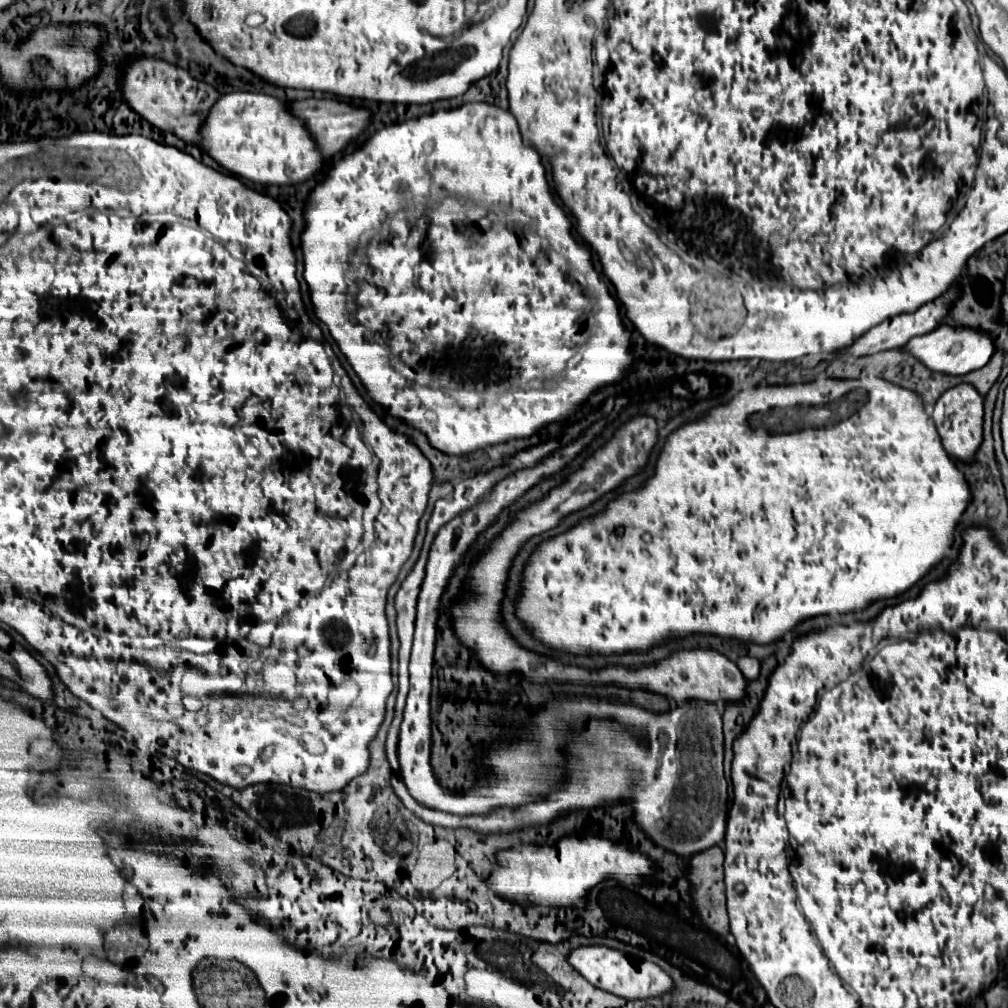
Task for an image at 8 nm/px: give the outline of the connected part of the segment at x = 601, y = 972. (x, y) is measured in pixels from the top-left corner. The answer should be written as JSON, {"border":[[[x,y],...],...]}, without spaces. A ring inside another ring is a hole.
{"border":[[[580,945],[568,953],[568,963],[594,987],[608,991],[612,995],[624,997],[624,999],[648,999],[648,997],[660,997],[674,991],[672,977],[662,969],[654,967],[652,961],[632,961],[624,951],[612,949],[606,945]]]}

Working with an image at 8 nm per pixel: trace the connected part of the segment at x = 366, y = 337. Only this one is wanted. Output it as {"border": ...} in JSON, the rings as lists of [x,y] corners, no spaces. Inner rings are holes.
{"border":[[[466,103],[458,109],[450,109],[450,111],[436,111],[432,115],[424,115],[420,119],[410,119],[410,121],[404,121],[404,123],[396,123],[392,127],[386,127],[386,129],[380,129],[376,131],[356,153],[352,155],[346,155],[344,159],[336,161],[334,167],[330,169],[328,177],[310,193],[308,197],[308,205],[306,205],[306,229],[302,233],[302,249],[304,249],[304,279],[308,283],[308,289],[310,289],[310,295],[312,295],[312,303],[314,303],[314,313],[320,321],[324,321],[332,333],[332,337],[336,339],[336,343],[340,345],[340,351],[346,355],[348,363],[354,367],[354,371],[358,373],[358,377],[362,379],[364,387],[368,389],[368,395],[384,405],[394,417],[400,417],[400,419],[406,419],[408,423],[416,425],[418,429],[422,429],[428,439],[430,439],[430,445],[436,445],[440,447],[440,451],[446,451],[450,455],[466,455],[474,449],[482,449],[486,445],[496,445],[496,443],[502,443],[502,441],[508,441],[508,439],[514,439],[514,437],[528,437],[532,435],[534,431],[538,431],[540,427],[548,425],[550,421],[560,421],[560,419],[566,419],[570,413],[574,413],[586,399],[592,391],[596,391],[598,387],[604,387],[604,385],[610,385],[614,381],[620,381],[626,373],[626,369],[630,369],[632,365],[632,355],[628,351],[628,345],[630,345],[630,339],[628,339],[628,333],[620,321],[620,315],[618,315],[618,305],[616,301],[610,297],[608,289],[604,287],[604,283],[598,279],[598,271],[592,267],[592,261],[590,261],[590,251],[578,243],[574,239],[572,233],[572,225],[564,213],[564,209],[556,203],[552,191],[550,191],[550,185],[546,181],[546,169],[544,169],[544,163],[542,163],[542,157],[538,155],[536,149],[528,147],[522,143],[520,139],[520,131],[518,131],[518,125],[516,125],[516,119],[510,111],[504,111],[500,107],[494,107],[494,105],[488,105],[488,103]],[[360,245],[364,248],[368,248],[368,259],[366,259],[366,267],[372,269],[372,275],[368,279],[360,279],[358,285],[360,285],[360,291],[356,295],[356,299],[348,293],[346,289],[346,283],[344,283],[344,277],[346,277],[346,271],[348,271],[348,263],[350,263],[350,257],[354,255],[356,247]],[[586,319],[588,323],[592,321],[592,327],[590,329],[590,335],[586,335],[584,327],[586,327]],[[472,325],[476,329],[476,337],[474,339],[466,338],[470,336],[472,331]],[[502,343],[512,343],[512,349],[506,351],[506,355],[516,355],[516,367],[518,369],[532,369],[534,371],[534,383],[541,385],[542,391],[506,391],[502,393],[496,403],[484,403],[482,407],[478,409],[472,409],[472,407],[460,407],[456,403],[454,397],[446,395],[442,389],[406,389],[410,387],[412,383],[408,383],[408,379],[404,375],[398,373],[398,369],[392,365],[392,359],[395,357],[401,358],[401,360],[418,372],[420,369],[429,370],[433,373],[433,369],[436,369],[439,365],[448,365],[450,367],[450,373],[452,377],[456,379],[472,379],[472,381],[484,381],[488,383],[488,371],[496,371],[496,365],[498,365],[498,353],[500,351],[492,351],[492,345],[502,347]],[[578,343],[584,343],[582,349],[584,349],[584,357],[578,361],[578,365],[574,367],[568,367],[566,369],[566,361],[572,357],[572,345],[578,345]]]}

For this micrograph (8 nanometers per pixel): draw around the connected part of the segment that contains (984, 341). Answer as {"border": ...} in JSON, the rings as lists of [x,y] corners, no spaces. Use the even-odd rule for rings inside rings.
{"border":[[[942,323],[932,333],[910,339],[906,349],[912,355],[916,355],[932,371],[950,373],[950,375],[964,375],[964,373],[980,369],[988,363],[990,355],[994,353],[994,339],[988,331],[980,331],[978,327],[964,327],[964,325],[952,327],[948,323]]]}

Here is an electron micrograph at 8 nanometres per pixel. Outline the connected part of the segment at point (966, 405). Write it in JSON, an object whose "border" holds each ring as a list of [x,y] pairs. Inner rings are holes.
{"border":[[[960,383],[960,385],[944,391],[942,397],[936,401],[932,419],[938,427],[938,435],[942,439],[944,449],[954,459],[972,461],[978,445],[982,443],[982,415],[984,415],[984,397],[970,383]]]}

